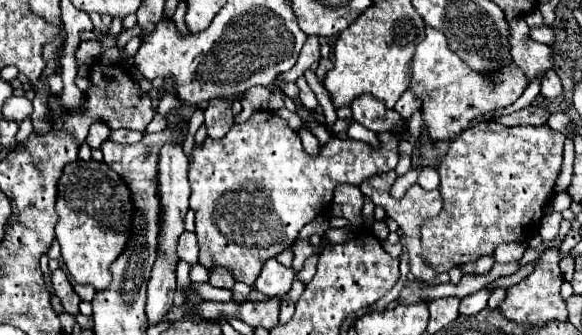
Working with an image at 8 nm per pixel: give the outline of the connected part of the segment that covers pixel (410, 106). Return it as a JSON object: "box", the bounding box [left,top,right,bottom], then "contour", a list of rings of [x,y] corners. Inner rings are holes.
{"box":[394,90,422,119],"contour":[[[406,90],[395,104],[394,109],[408,119],[414,112],[420,110],[422,103],[410,90]]]}

